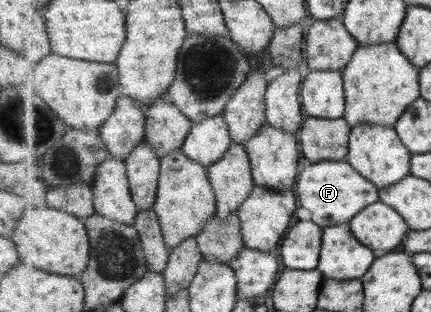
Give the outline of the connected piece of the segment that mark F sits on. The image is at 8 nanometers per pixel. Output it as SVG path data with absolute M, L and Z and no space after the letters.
M345 160L323 161L305 167L299 174L295 188L300 205L310 211L311 220L323 229L351 222L362 209L380 200L378 186Z

